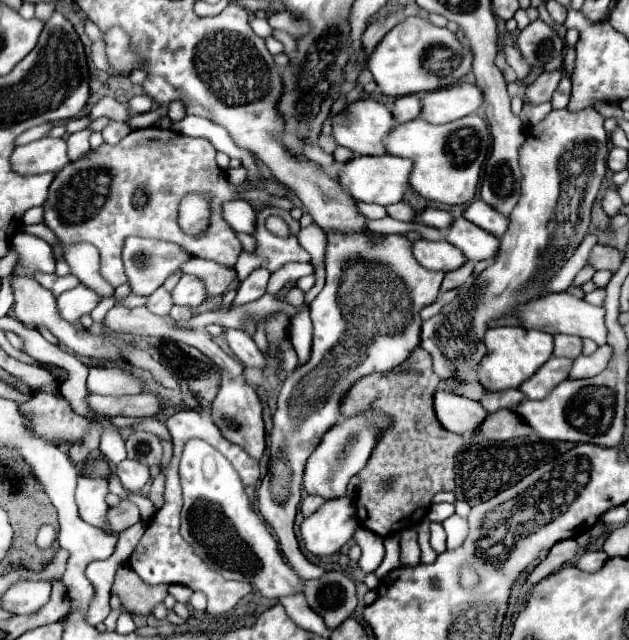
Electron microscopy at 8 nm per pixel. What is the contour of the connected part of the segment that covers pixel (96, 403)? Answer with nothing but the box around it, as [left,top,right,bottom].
[87,394,163,418]

